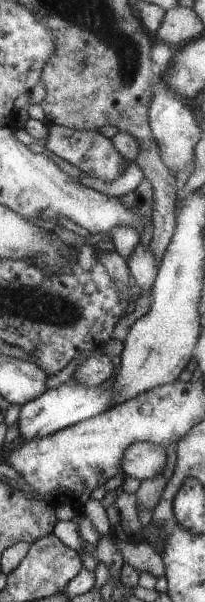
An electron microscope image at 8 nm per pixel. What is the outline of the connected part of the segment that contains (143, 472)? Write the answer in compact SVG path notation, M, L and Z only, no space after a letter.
M134 442L124 450L122 472L137 480L152 479L163 473L167 453L163 445Z

